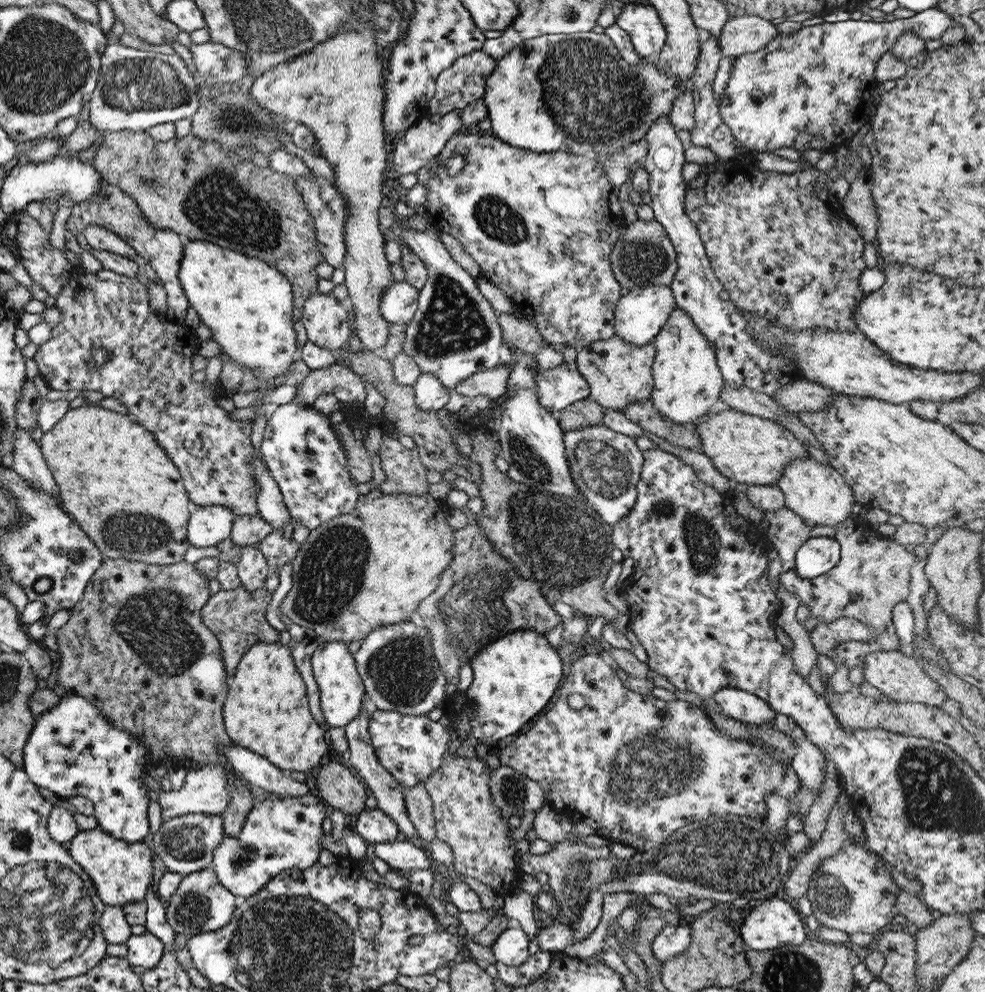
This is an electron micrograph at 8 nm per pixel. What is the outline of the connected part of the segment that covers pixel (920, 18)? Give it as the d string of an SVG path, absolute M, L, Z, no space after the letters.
M933 7L915 13L911 18L874 22L860 18L802 26L793 33L777 36L755 52L733 57L722 97L721 112L737 142L747 148L748 155L777 148L832 150L847 146L861 126L866 124L870 98L875 88L875 65L903 32L911 32L925 40L939 39L953 26L951 15Z

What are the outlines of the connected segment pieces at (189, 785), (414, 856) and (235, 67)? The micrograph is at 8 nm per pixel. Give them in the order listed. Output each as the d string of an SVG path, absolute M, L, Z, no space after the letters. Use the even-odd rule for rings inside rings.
M209 764L205 768L188 769L180 790L159 791L157 804L160 806L160 818L164 820L173 819L181 815L219 815L229 803L229 787L227 774L221 766Z
M403 838L373 844L374 855L386 862L391 869L410 871L427 869L429 855Z
M207 41L187 46L195 77L208 86L228 86L247 74L247 60L241 52L222 47L221 44Z

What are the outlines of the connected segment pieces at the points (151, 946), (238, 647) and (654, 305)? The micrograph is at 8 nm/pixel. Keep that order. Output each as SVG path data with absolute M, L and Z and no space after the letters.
M148 931L130 934L125 946L127 953L124 960L138 971L155 968L163 955L163 943Z
M241 586L231 590L221 590L209 596L209 600L203 604L201 612L199 612L201 621L207 626L211 632L222 630L219 634L221 638L221 653L224 664L226 677L231 677L235 672L235 667L243 653L253 644L257 642L278 643L279 633L273 629L265 620L265 608L269 602L271 592L267 591L263 586L255 590L247 590Z
M667 286L633 288L615 303L613 309L613 320L615 320L615 323L613 323L614 337L633 347L641 347L652 342L673 307L675 307L673 294Z

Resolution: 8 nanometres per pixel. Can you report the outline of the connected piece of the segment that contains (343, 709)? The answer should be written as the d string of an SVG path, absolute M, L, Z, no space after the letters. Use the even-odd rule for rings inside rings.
M329 642L317 645L310 658L311 674L319 692L319 705L329 727L345 727L362 710L364 687L358 676L353 655L347 652L347 644Z

